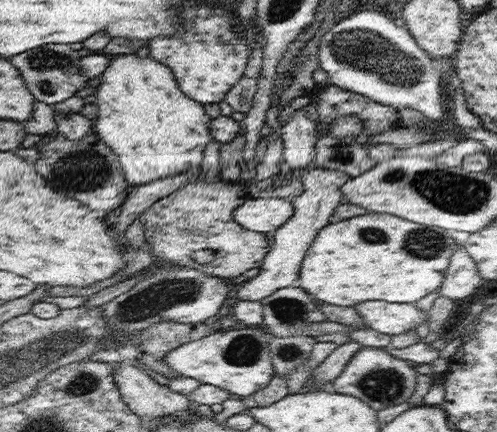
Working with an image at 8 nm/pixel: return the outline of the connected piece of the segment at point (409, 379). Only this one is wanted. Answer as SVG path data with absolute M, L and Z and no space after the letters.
M365 346L353 355L349 364L332 382L332 391L360 398L378 411L408 402L415 392L417 375L415 365L410 361L395 358L385 348Z

